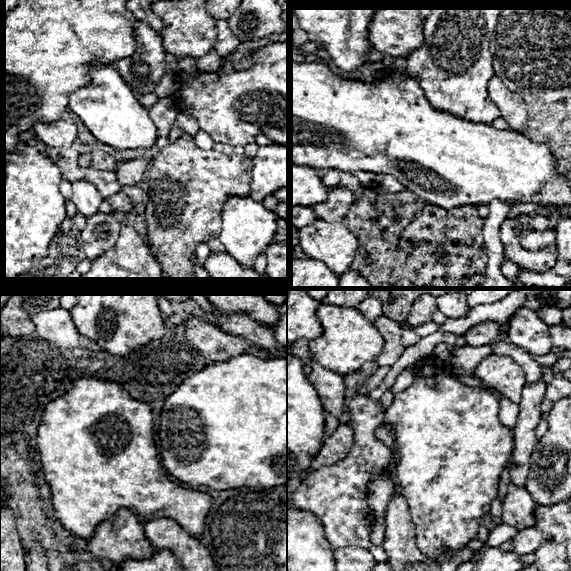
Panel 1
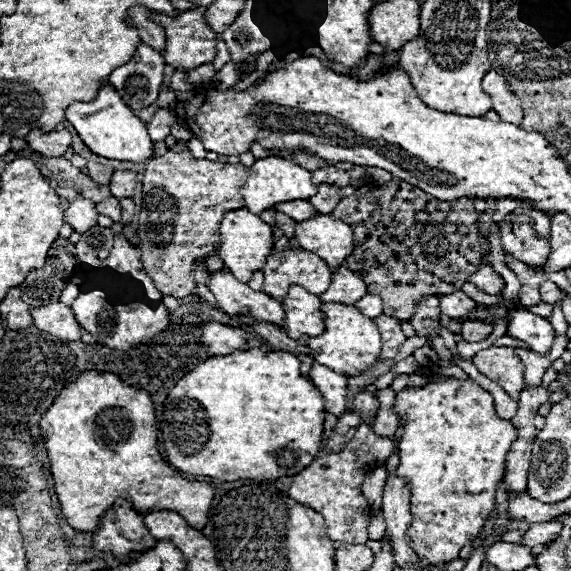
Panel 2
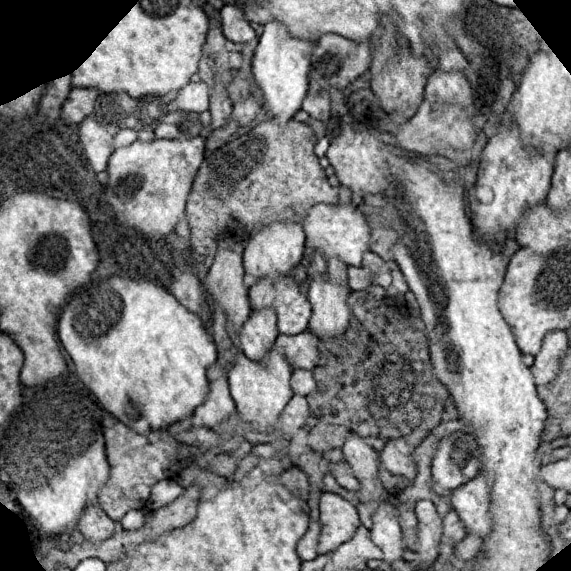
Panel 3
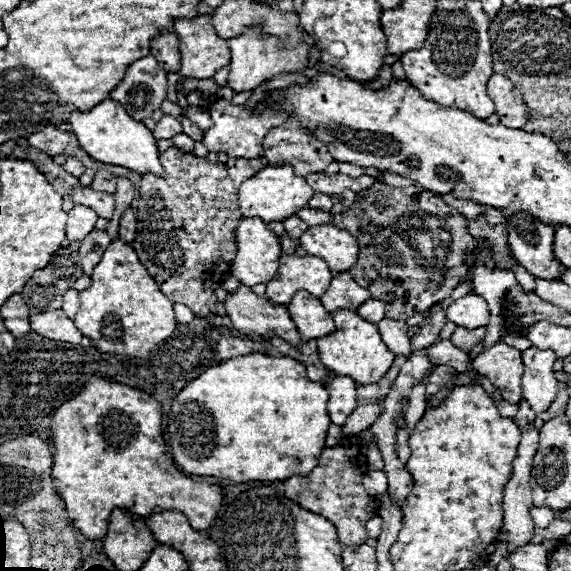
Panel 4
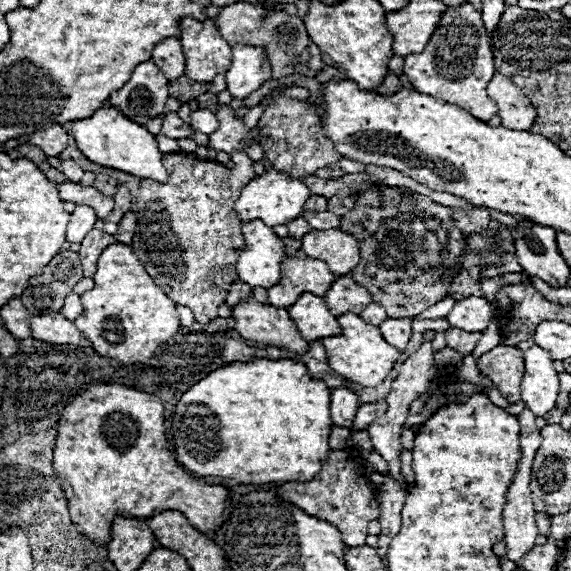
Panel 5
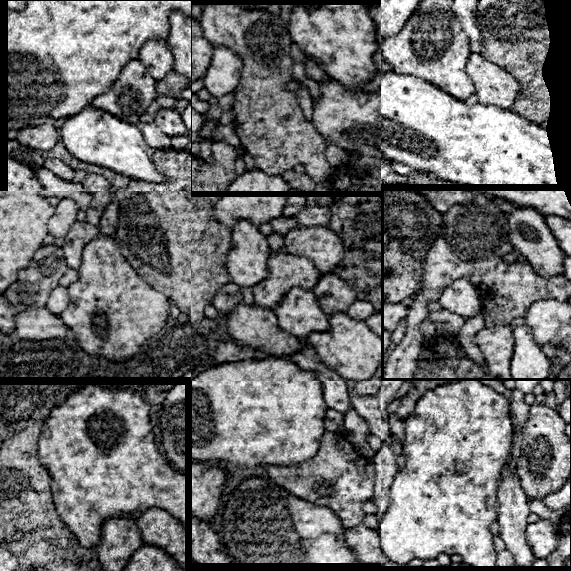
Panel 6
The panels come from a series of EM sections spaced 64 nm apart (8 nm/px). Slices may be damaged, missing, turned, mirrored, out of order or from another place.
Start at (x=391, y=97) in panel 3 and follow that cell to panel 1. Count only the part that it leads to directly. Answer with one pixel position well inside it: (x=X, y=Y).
(x=189, y=31)

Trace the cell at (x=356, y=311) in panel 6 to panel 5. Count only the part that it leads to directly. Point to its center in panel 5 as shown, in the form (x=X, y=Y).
(x=374, y=315)

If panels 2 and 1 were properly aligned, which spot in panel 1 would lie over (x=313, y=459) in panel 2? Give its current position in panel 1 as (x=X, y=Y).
(x=315, y=464)

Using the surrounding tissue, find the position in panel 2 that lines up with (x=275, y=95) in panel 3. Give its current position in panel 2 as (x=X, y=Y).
(x=129, y=153)

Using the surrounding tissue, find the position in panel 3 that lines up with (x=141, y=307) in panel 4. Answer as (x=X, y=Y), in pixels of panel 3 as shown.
(x=162, y=199)

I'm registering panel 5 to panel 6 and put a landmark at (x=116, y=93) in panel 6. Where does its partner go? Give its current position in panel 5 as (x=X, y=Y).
(x=129, y=99)

